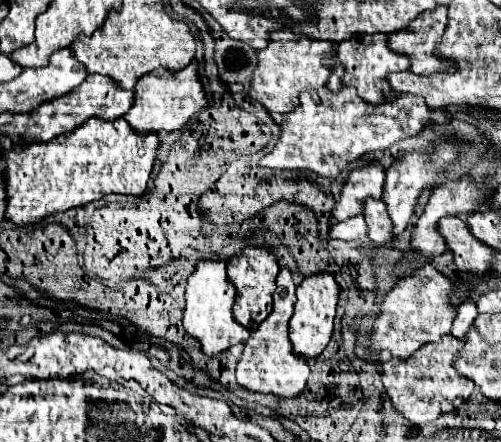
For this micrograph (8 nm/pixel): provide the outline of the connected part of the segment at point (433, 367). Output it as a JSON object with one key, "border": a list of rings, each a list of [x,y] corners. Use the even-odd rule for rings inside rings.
{"border":[[[452,335],[443,336],[435,343],[428,343],[417,350],[410,360],[388,360],[382,364],[382,384],[394,408],[414,424],[436,420],[444,412],[456,410],[468,402],[474,384],[460,376],[454,376],[453,359],[464,345],[464,339]]]}

